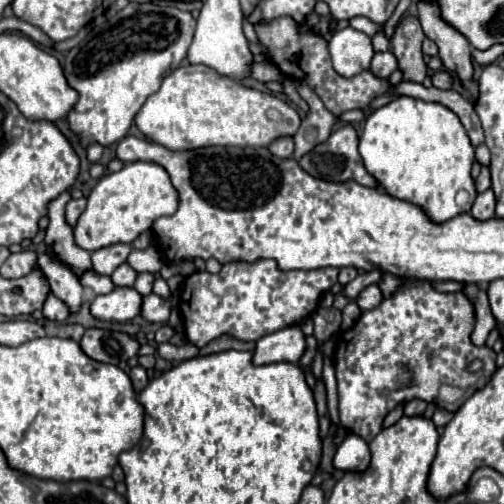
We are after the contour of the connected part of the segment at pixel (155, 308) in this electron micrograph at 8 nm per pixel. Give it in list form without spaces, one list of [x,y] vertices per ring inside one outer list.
[[[149,294],[143,298],[143,308],[141,314],[145,320],[149,322],[161,322],[165,324],[171,316],[171,310],[177,306],[177,298],[169,296],[169,298],[161,298],[157,294]]]

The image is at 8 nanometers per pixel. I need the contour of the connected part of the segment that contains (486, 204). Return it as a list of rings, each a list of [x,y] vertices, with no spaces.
[[[491,190],[477,194],[477,200],[471,208],[471,216],[477,220],[491,220],[495,216],[495,196]]]

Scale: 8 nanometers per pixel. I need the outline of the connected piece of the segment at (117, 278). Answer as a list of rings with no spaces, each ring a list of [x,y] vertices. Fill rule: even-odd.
[[[123,262],[113,274],[111,274],[111,280],[115,286],[133,286],[135,280],[137,280],[137,272],[127,264]]]

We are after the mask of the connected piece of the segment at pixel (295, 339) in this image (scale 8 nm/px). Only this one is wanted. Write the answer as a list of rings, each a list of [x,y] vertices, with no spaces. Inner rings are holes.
[[[289,326],[257,340],[253,350],[253,364],[297,362],[305,352],[305,336],[299,326]]]

